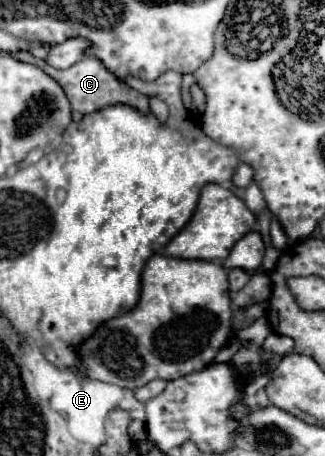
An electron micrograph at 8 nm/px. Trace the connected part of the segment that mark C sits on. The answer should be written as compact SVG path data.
M20 52L20 60L30 62L30 64L34 64L34 66L38 66L40 70L44 70L48 76L52 76L52 78L62 86L62 90L64 90L64 94L66 94L70 106L72 106L74 110L78 110L80 114L90 114L90 112L96 112L96 110L100 110L100 108L104 108L104 106L112 106L112 104L118 104L118 102L128 104L128 106L134 106L134 108L138 108L140 112L148 112L148 100L146 100L146 96L140 94L138 90L126 86L120 78L116 78L102 62L100 62L98 58L94 58L94 56L84 58L84 62L78 62L76 66L72 66L72 68L68 68L68 70L56 70L56 68L48 66L44 60L38 60L36 56L32 56L30 52L26 52L26 54Z

